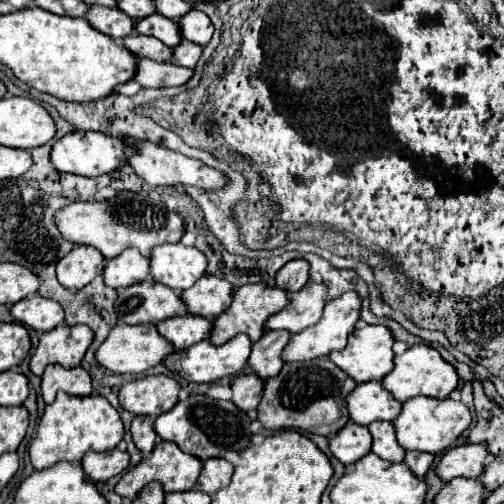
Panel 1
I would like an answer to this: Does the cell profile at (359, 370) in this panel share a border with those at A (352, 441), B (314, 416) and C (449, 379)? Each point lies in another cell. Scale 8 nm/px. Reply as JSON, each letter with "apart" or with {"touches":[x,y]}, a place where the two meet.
{"A":"apart","B":{"touches":[343,369]},"C":{"touches":[389,371]}}

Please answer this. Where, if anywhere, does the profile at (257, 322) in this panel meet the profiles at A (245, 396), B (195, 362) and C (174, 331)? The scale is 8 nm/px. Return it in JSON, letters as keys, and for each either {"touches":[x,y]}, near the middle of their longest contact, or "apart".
{"A":"apart","B":{"touches":[231,338]},"C":{"touches":[212,329]}}

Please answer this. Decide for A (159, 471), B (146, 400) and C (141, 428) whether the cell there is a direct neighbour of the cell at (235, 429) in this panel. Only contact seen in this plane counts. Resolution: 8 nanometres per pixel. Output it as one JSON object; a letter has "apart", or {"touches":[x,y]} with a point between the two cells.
{"A":{"touches":[181,449]},"B":{"touches":[167,411]},"C":{"touches":[155,429]}}

